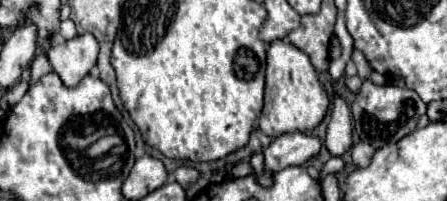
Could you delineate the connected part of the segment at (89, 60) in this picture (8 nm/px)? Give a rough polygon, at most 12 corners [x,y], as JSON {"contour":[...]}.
{"contour":[[75,36],[47,56],[65,86],[77,86],[95,66],[99,42]]}

